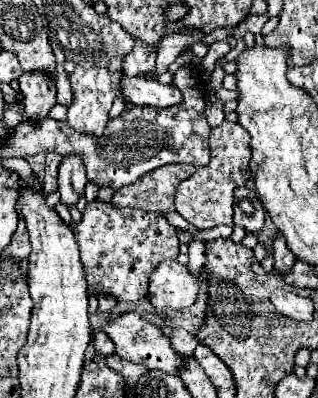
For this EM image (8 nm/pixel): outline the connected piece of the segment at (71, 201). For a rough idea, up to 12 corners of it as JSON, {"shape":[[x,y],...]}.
{"shape":[[81,157],[59,167],[59,193],[65,207],[77,205],[87,185]]}

